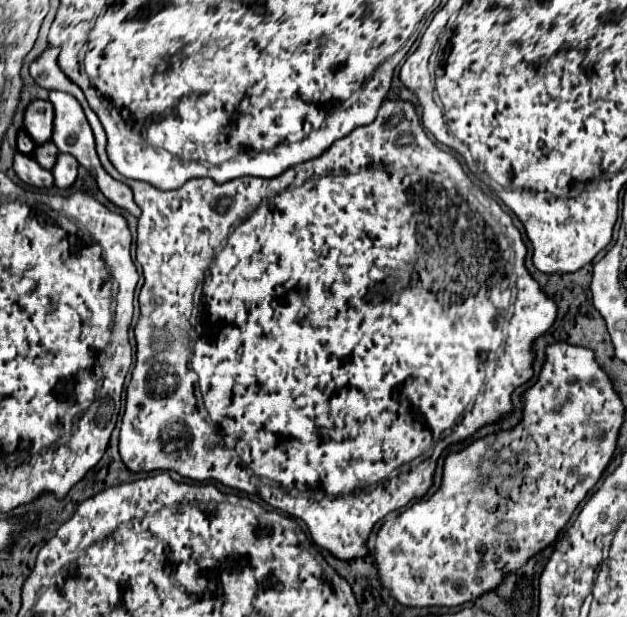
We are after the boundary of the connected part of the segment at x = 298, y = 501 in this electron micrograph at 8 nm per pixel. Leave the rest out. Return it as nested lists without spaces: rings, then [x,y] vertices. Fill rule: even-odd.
[[[49,48],[49,50],[47,50],[47,52],[43,52],[43,54],[41,54],[41,56],[39,56],[39,58],[37,58],[37,60],[35,60],[35,62],[33,62],[33,64],[31,64],[31,68],[29,68],[29,70],[31,70],[31,78],[33,78],[33,80],[35,80],[35,82],[37,82],[37,84],[39,84],[39,86],[41,86],[41,88],[45,88],[45,90],[59,90],[59,92],[69,92],[69,94],[71,94],[71,96],[75,96],[75,98],[77,98],[77,100],[79,100],[79,104],[81,104],[81,106],[83,106],[83,110],[85,110],[85,116],[87,116],[87,120],[89,120],[89,124],[91,124],[91,130],[93,130],[93,134],[95,134],[95,142],[97,142],[97,154],[99,154],[99,160],[101,160],[101,164],[103,164],[103,168],[105,168],[105,170],[107,170],[107,172],[109,172],[109,174],[111,174],[111,176],[113,176],[113,178],[115,178],[115,180],[121,180],[121,182],[125,182],[125,184],[127,184],[127,186],[129,186],[129,188],[131,188],[131,190],[133,190],[133,198],[135,198],[135,202],[137,202],[137,206],[139,206],[139,208],[141,208],[141,216],[139,216],[139,224],[137,224],[137,262],[139,262],[139,264],[141,264],[141,268],[143,268],[143,276],[145,276],[145,284],[143,284],[143,288],[141,288],[141,292],[139,292],[139,306],[141,306],[141,316],[139,316],[139,320],[137,320],[137,326],[135,326],[135,340],[137,340],[137,362],[135,362],[135,368],[133,368],[133,378],[131,378],[131,382],[129,382],[129,386],[127,386],[127,404],[125,404],[125,414],[123,414],[123,420],[121,420],[121,436],[119,436],[119,452],[121,452],[121,458],[123,458],[123,462],[125,462],[125,466],[127,466],[127,468],[129,468],[129,470],[133,470],[133,472],[153,472],[153,470],[175,470],[175,472],[177,472],[177,474],[181,474],[181,476],[183,476],[183,478],[191,478],[191,480],[209,480],[209,478],[213,478],[213,480],[219,480],[219,482],[223,482],[223,484],[225,484],[225,486],[229,486],[229,488],[235,488],[235,490],[241,490],[241,492],[247,492],[247,494],[251,494],[251,492],[255,492],[255,490],[257,490],[257,486],[259,486],[259,496],[261,496],[261,498],[263,498],[263,500],[265,500],[265,502],[267,502],[267,504],[271,504],[271,506],[273,506],[273,508],[277,508],[277,510],[283,510],[283,512],[287,512],[287,514],[291,514],[291,516],[295,516],[295,518],[301,518],[301,520],[303,520],[303,522],[305,522],[305,524],[307,524],[307,528],[309,528],[309,534],[311,534],[311,538],[313,538],[313,540],[315,540],[315,544],[319,544],[319,546],[321,546],[321,548],[325,548],[325,550],[329,550],[329,552],[333,552],[333,554],[335,554],[335,556],[337,556],[337,558],[343,558],[343,560],[351,560],[351,558],[361,558],[361,556],[365,556],[365,554],[367,554],[367,548],[365,548],[365,542],[367,542],[367,538],[369,538],[369,534],[371,534],[371,530],[373,530],[373,526],[375,526],[375,522],[379,522],[379,520],[381,520],[381,518],[383,518],[383,516],[385,516],[385,514],[389,514],[389,512],[393,512],[393,510],[397,510],[397,508],[401,508],[401,506],[405,506],[405,504],[407,504],[407,502],[409,502],[409,500],[413,500],[413,498],[417,498],[417,496],[423,496],[423,494],[425,494],[425,492],[427,492],[427,488],[429,488],[429,486],[431,486],[431,478],[433,478],[433,470],[435,470],[435,468],[436,468],[436,463],[437,463],[437,460],[438,460],[438,459],[439,459],[439,457],[440,457],[440,456],[441,456],[441,454],[442,454],[442,452],[443,452],[443,450],[444,450],[444,449],[445,449],[445,448],[446,448],[446,447],[448,447],[448,446],[449,446],[449,444],[454,444],[454,443],[458,443],[458,442],[459,442],[459,440],[463,440],[463,438],[467,438],[467,436],[471,436],[471,434],[473,434],[473,432],[475,432],[475,430],[477,430],[477,428],[481,428],[481,426],[483,426],[483,424],[487,424],[487,422],[495,422],[495,420],[497,420],[497,418],[499,418],[499,416],[501,416],[501,414],[505,414],[505,412],[509,412],[509,410],[511,410],[511,392],[513,392],[513,390],[515,390],[515,388],[517,388],[517,386],[521,386],[521,384],[525,384],[525,382],[527,382],[527,380],[529,380],[529,378],[531,378],[531,376],[533,376],[533,370],[531,370],[531,362],[533,362],[533,354],[531,354],[531,344],[533,344],[533,340],[535,340],[535,338],[537,338],[537,336],[541,336],[541,334],[543,334],[543,332],[547,332],[547,330],[549,330],[549,328],[551,328],[551,324],[553,324],[553,322],[555,322],[555,316],[557,316],[557,306],[555,306],[555,302],[553,302],[553,300],[551,300],[551,298],[547,298],[547,296],[545,296],[545,294],[543,294],[543,292],[541,292],[541,290],[539,290],[539,284],[537,284],[537,282],[535,282],[535,280],[533,280],[533,278],[531,278],[531,274],[529,274],[529,272],[527,272],[527,270],[525,270],[525,264],[523,264],[523,260],[525,260],[525,254],[527,254],[527,248],[525,248],[525,244],[523,244],[523,240],[521,240],[521,234],[519,234],[519,230],[517,230],[517,228],[515,228],[515,226],[513,226],[513,222],[511,222],[511,216],[509,216],[509,214],[507,214],[507,212],[503,212],[503,210],[501,210],[501,208],[499,208],[499,204],[497,204],[497,202],[495,202],[495,200],[493,200],[493,206],[491,206],[491,200],[489,200],[489,198],[487,198],[487,196],[485,196],[485,194],[483,194],[483,192],[481,192],[481,190],[479,190],[479,186],[475,186],[475,198],[473,198],[473,182],[471,182],[471,178],[469,178],[469,176],[467,176],[467,174],[465,174],[465,172],[463,172],[463,168],[461,168],[461,164],[459,164],[459,162],[457,162],[457,160],[455,160],[455,158],[453,158],[453,156],[449,156],[449,154],[447,154],[447,152],[443,152],[443,150],[441,150],[441,148],[437,148],[437,146],[435,146],[435,144],[433,144],[433,142],[431,142],[431,140],[429,140],[429,138],[427,138],[427,134],[425,134],[425,130],[423,130],[423,126],[421,126],[421,122],[417,122],[417,118],[419,118],[419,116],[417,116],[417,112],[415,112],[415,108],[413,108],[413,106],[411,106],[411,104],[407,104],[407,102],[393,102],[393,100],[385,100],[385,102],[383,102],[383,104],[381,104],[381,108],[379,108],[379,114],[377,114],[377,118],[375,118],[375,122],[371,122],[371,124],[367,124],[367,126],[359,126],[359,128],[355,128],[355,130],[353,130],[353,132],[351,132],[351,134],[349,134],[349,136],[345,136],[345,138],[341,138],[341,140],[337,140],[337,142],[335,142],[335,144],[333,144],[333,146],[331,146],[331,148],[329,148],[329,150],[327,150],[327,152],[325,152],[325,154],[321,154],[321,156],[317,156],[317,158],[315,158],[315,160],[311,160],[311,162],[303,162],[303,164],[297,164],[297,166],[293,166],[293,168],[289,168],[289,170],[287,170],[287,172],[283,172],[283,174],[281,174],[281,176],[275,176],[275,178],[267,178],[267,180],[265,180],[265,178],[257,178],[257,176],[241,176],[241,178],[237,178],[237,180],[233,180],[233,182],[223,182],[223,184],[217,184],[217,182],[213,182],[213,180],[211,180],[211,178],[193,178],[193,180],[189,180],[189,182],[187,182],[187,184],[185,184],[185,186],[183,186],[183,188],[179,188],[179,190],[169,190],[169,192],[161,192],[161,190],[157,190],[157,188],[153,188],[153,186],[151,186],[151,184],[145,184],[145,182],[141,182],[141,180],[129,180],[129,178],[125,178],[125,176],[121,176],[121,174],[119,174],[119,172],[117,172],[117,170],[115,170],[115,168],[113,168],[113,164],[111,164],[111,162],[109,162],[109,158],[107,158],[107,152],[105,152],[105,148],[107,148],[107,138],[105,138],[105,130],[103,130],[103,126],[101,126],[101,122],[99,122],[99,118],[97,118],[97,116],[95,116],[95,112],[93,112],[93,110],[91,110],[91,108],[89,108],[89,104],[87,104],[87,100],[85,100],[85,96],[83,96],[83,92],[81,92],[81,88],[79,88],[79,86],[75,86],[75,84],[73,84],[73,82],[71,82],[71,80],[69,80],[69,78],[67,78],[67,76],[65,76],[65,72],[63,72],[63,70],[61,70],[61,68],[59,68],[59,64],[57,64],[57,56],[59,56],[59,50],[57,50],[57,48]],[[205,270],[209,270],[209,276],[207,276],[207,280],[205,280],[205,281],[204,281],[204,284],[203,284],[203,285],[204,285],[204,286],[203,286],[203,293],[204,293],[204,295],[205,295],[205,314],[201,314],[201,334],[199,334],[199,338],[197,338],[197,342],[195,342],[195,348],[193,348],[193,358],[191,358],[191,348],[189,348],[189,344],[185,344],[185,340],[187,340],[187,332],[189,332],[189,328],[191,328],[191,322],[189,322],[189,318],[191,318],[191,312],[192,312],[192,310],[193,310],[193,308],[194,308],[194,305],[195,305],[195,302],[194,302],[194,298],[193,298],[193,292],[195,292],[195,288],[197,288],[197,286],[199,286],[199,284],[201,284],[201,282],[203,282],[203,278],[205,278]],[[507,298],[509,298],[509,320],[515,320],[515,324],[509,324],[509,320],[507,320],[507,322],[505,322],[505,316],[507,316]],[[503,322],[505,322],[505,326],[511,326],[511,328],[509,328],[509,336],[507,336],[507,340],[505,340],[505,344],[503,344]],[[491,350],[493,350],[493,352],[495,352],[495,368],[493,368],[493,380],[492,380],[492,381],[493,381],[493,383],[492,383],[492,381],[490,381],[490,382],[488,382],[488,385],[487,385],[487,386],[486,386],[486,390],[485,390],[485,394],[481,394],[481,386],[483,386],[483,384],[485,384],[485,364],[487,364],[487,360],[489,360],[489,352],[491,352]],[[189,358],[191,358],[191,368],[193,368],[193,370],[195,370],[195,372],[197,372],[197,374],[199,374],[199,388],[201,388],[201,394],[203,394],[203,404],[205,404],[205,408],[207,408],[207,412],[209,412],[209,418],[211,418],[211,420],[213,420],[213,422],[217,422],[217,424],[219,424],[219,428],[221,428],[221,430],[223,430],[223,446],[221,446],[221,438],[217,438],[217,430],[213,430],[213,426],[209,426],[209,422],[205,422],[205,418],[203,418],[203,416],[201,416],[201,410],[199,410],[199,402],[197,402],[197,396],[195,396],[195,388],[197,388],[197,376],[187,376],[187,374],[189,374],[189,372],[191,372],[191,368],[189,368]],[[177,418],[179,418],[179,422],[175,422],[175,424],[181,424],[181,426],[185,426],[185,428],[183,428],[183,430],[187,430],[187,432],[191,432],[191,434],[193,434],[193,436],[191,436],[191,440],[185,440],[185,436],[181,436],[181,430],[179,430],[179,428],[177,428],[177,426],[175,426],[175,424],[173,424],[173,420],[177,420]],[[449,428],[453,428],[453,429],[454,429],[454,430],[453,430],[453,431],[452,431],[452,432],[451,432],[451,434],[450,434],[450,435],[448,435],[448,436],[443,436],[443,437],[442,437],[442,438],[441,438],[441,434],[445,434],[445,432],[447,432],[447,430],[449,430]],[[425,452],[427,452],[427,456],[431,456],[431,454],[432,454],[432,456],[431,456],[431,457],[430,457],[430,458],[427,458],[427,460],[424,460],[424,461],[423,461],[423,462],[421,462],[421,463],[420,463],[420,464],[419,464],[419,465],[417,465],[417,466],[411,466],[411,468],[410,468],[410,470],[409,470],[409,472],[407,472],[407,474],[399,474],[399,476],[393,476],[393,478],[389,478],[389,474],[391,474],[391,472],[393,472],[393,470],[397,470],[397,468],[401,468],[401,466],[405,466],[405,464],[411,464],[411,462],[413,462],[413,460],[415,460],[415,458],[419,458],[419,456],[423,456],[423,454],[425,454]],[[255,474],[257,474],[257,476],[261,476],[261,478],[267,478],[267,480],[273,480],[273,482],[277,482],[277,484],[281,484],[281,486],[283,486],[283,488],[287,488],[287,490],[295,490],[295,488],[297,488],[297,490],[315,490],[315,492],[321,492],[321,494],[323,494],[323,496],[341,496],[341,494],[345,494],[345,498],[321,498],[321,502],[317,502],[317,504],[315,504],[315,502],[313,502],[313,498],[311,498],[311,496],[309,496],[309,498],[297,498],[297,494],[285,494],[285,490],[281,490],[281,486],[269,486],[269,482],[261,482],[261,478],[257,478],[257,476],[255,476]],[[387,478],[389,478],[389,482],[385,482],[385,484],[381,484],[381,486],[375,486],[375,488],[373,488],[373,490],[359,490],[359,488],[367,488],[367,486],[371,486],[371,484],[375,484],[375,482],[381,482],[381,480],[387,480]]]

